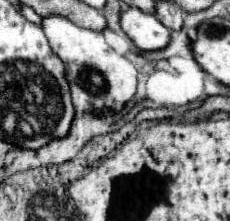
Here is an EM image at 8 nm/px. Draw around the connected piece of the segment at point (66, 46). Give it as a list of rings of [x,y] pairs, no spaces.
[[[62,16],[44,18],[42,28],[52,50],[62,58],[66,66],[66,78],[70,82],[72,102],[78,112],[90,112],[90,114],[100,114],[104,110],[120,112],[134,98],[138,84],[134,64],[128,58],[116,54],[106,44],[100,32],[80,28]]]

